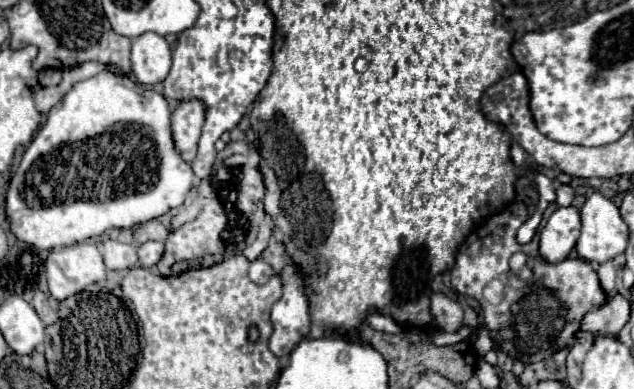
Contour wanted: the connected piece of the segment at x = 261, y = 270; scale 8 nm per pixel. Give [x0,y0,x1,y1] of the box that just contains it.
[250,260,276,278]

